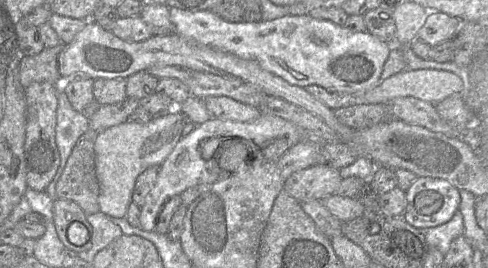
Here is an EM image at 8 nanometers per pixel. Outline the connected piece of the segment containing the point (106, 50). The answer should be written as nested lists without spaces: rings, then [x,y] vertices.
[[[89,19],[85,27],[78,34],[76,34],[73,40],[64,45],[63,50],[58,57],[58,70],[63,79],[74,73],[83,73],[94,80],[98,78],[126,79],[137,72],[148,71],[152,67],[167,65],[183,66],[195,71],[203,71],[211,74],[221,75],[225,78],[239,78],[244,82],[257,86],[267,95],[285,99],[294,105],[304,108],[311,114],[318,116],[329,127],[339,134],[339,136],[343,139],[342,141],[349,141],[353,138],[354,130],[340,123],[334,114],[334,110],[313,97],[304,87],[288,83],[283,78],[263,69],[256,61],[243,59],[234,54],[224,52],[210,46],[202,45],[193,39],[182,37],[176,33],[171,33],[168,35],[153,35],[152,37],[140,42],[127,42],[115,36],[111,30],[105,30],[96,22]]]

